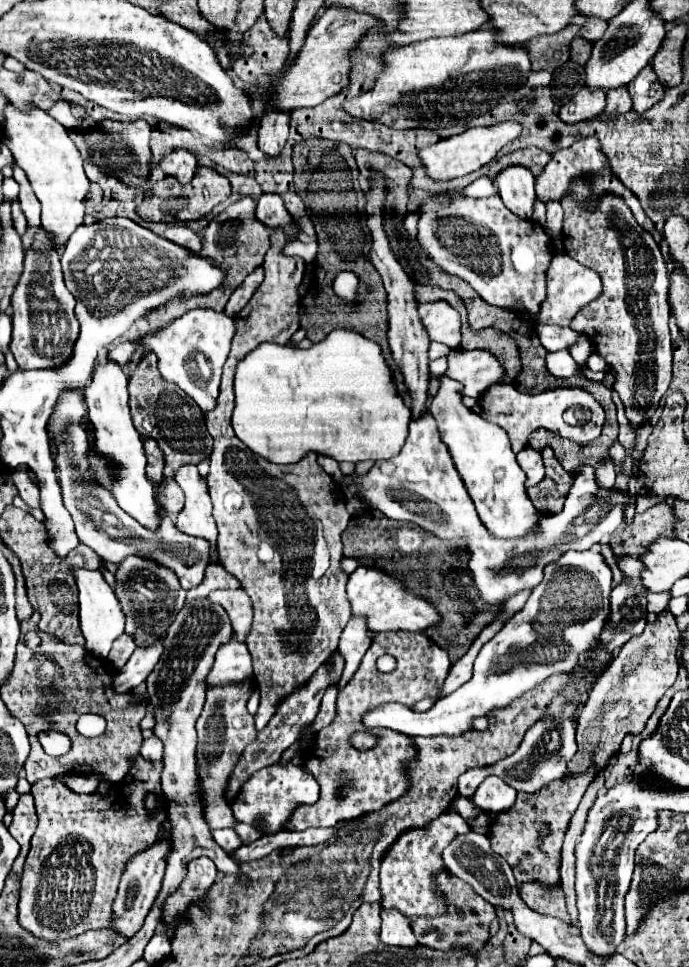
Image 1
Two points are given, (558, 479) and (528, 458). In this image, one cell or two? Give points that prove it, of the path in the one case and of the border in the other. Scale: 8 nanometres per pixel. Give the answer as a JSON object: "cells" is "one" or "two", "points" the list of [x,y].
{"cells":"two","points":[[527,489],[533,487],[533,485],[538,485],[543,481],[543,477],[545,477],[545,463],[543,463],[543,456],[540,450]]}

